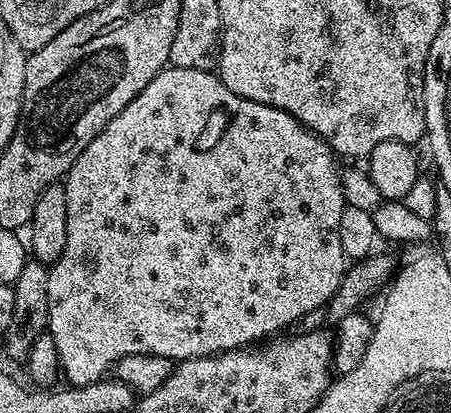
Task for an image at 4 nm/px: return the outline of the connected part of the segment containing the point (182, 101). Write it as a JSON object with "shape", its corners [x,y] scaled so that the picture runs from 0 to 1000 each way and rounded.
{"shape":[[[375,157],[357,179],[341,184],[341,194],[333,194],[333,203],[324,203],[324,213],[315,213],[315,223],[306,223],[306,232],[297,232],[297,242],[288,242],[288,252],[279,252],[279,262],[271,262],[271,271],[262,271],[262,281],[253,281],[253,291],[244,291],[244,300],[235,300],[235,310],[226,310],[226,320],[217,320],[217,329],[208,329],[208,339],[200,339],[200,349],[191,349],[191,358],[182,358],[182,378],[173,378],[173,387],[164,387],[164,397],[151,409],[137,441],[146,465],[146,600],[137,600],[137,620],[129,620],[129,630],[106,644],[102,717],[111,726],[111,755],[106,758],[102,806],[120,823],[120,843],[129,843],[129,872],[140,923],[153,937],[208,930],[228,918],[259,877],[268,877],[279,862],[299,857],[339,857],[341,862],[368,862],[384,872],[406,872],[455,867],[468,857],[497,857],[506,847],[539,847],[557,840],[561,831],[583,831],[588,823],[636,801],[647,794],[636,794],[636,789],[652,787],[663,770],[674,770],[681,760],[696,758],[698,751],[716,753],[741,712],[749,707],[767,656],[767,622],[749,571],[749,542],[767,492],[754,443],[754,412],[743,390],[747,392],[747,385],[741,380],[736,361],[703,324],[678,312],[661,291],[652,291],[652,281],[643,281],[643,271],[625,271],[599,252],[572,252],[563,242],[545,242],[537,232],[510,223],[510,213],[501,213],[494,194],[468,169],[439,172],[430,165]]]}

